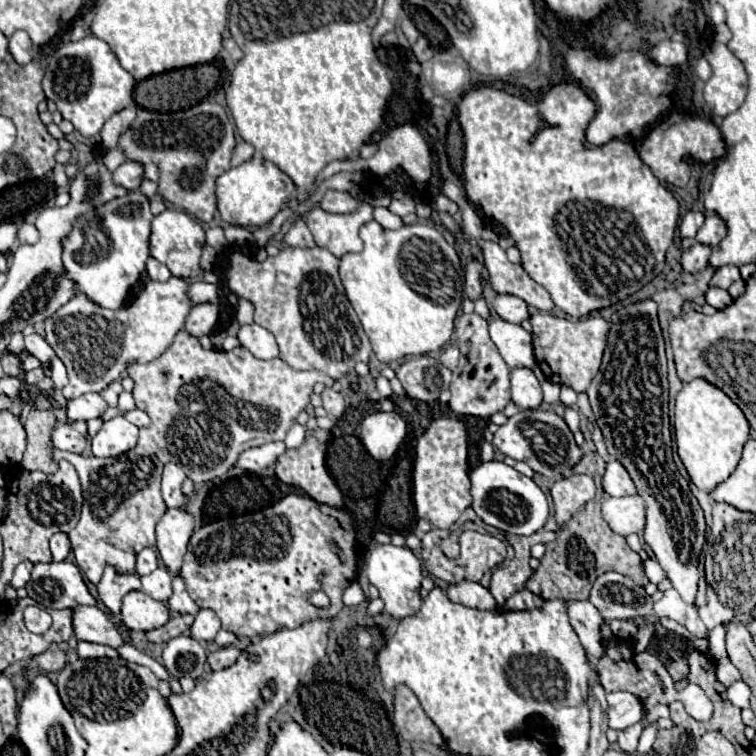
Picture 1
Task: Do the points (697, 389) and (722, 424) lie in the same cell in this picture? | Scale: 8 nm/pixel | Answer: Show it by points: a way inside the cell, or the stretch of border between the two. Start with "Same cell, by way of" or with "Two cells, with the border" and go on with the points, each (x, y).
Same cell, by way of (705, 403)

